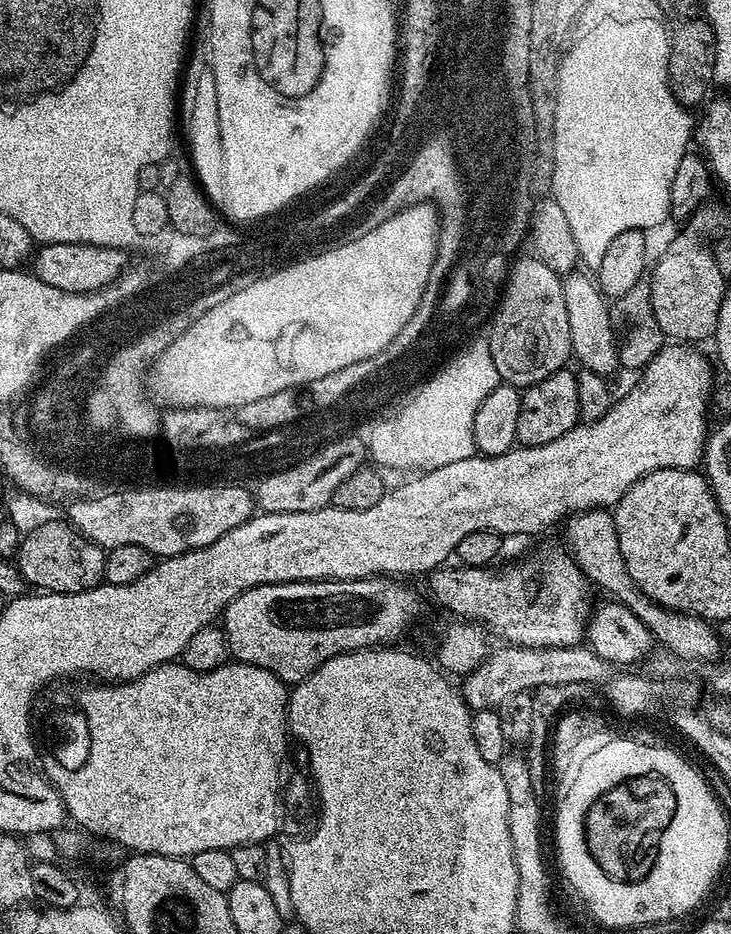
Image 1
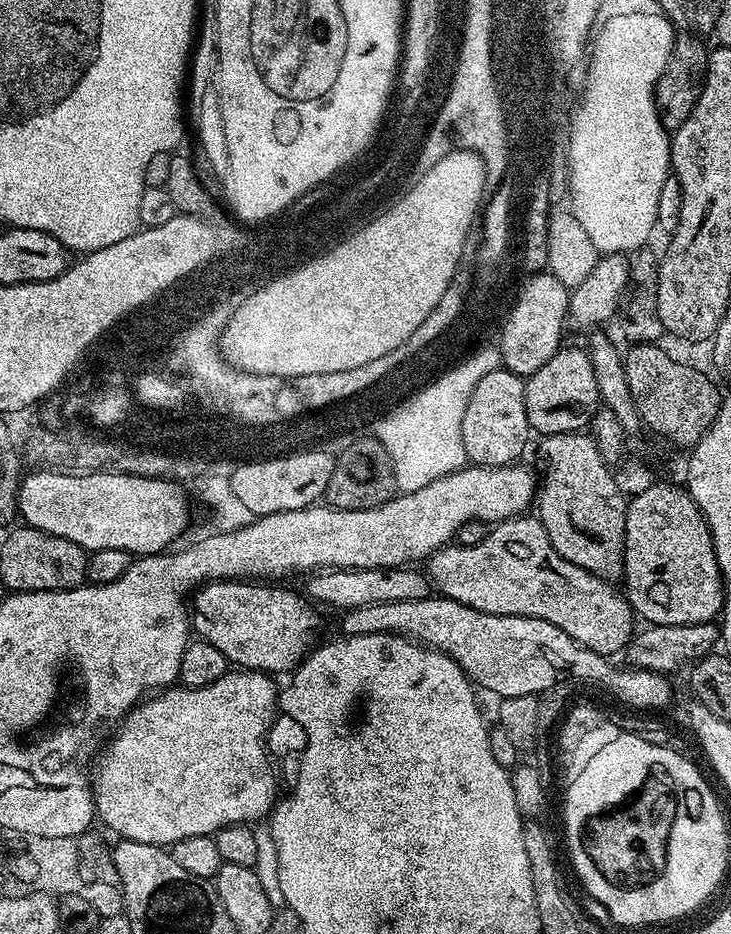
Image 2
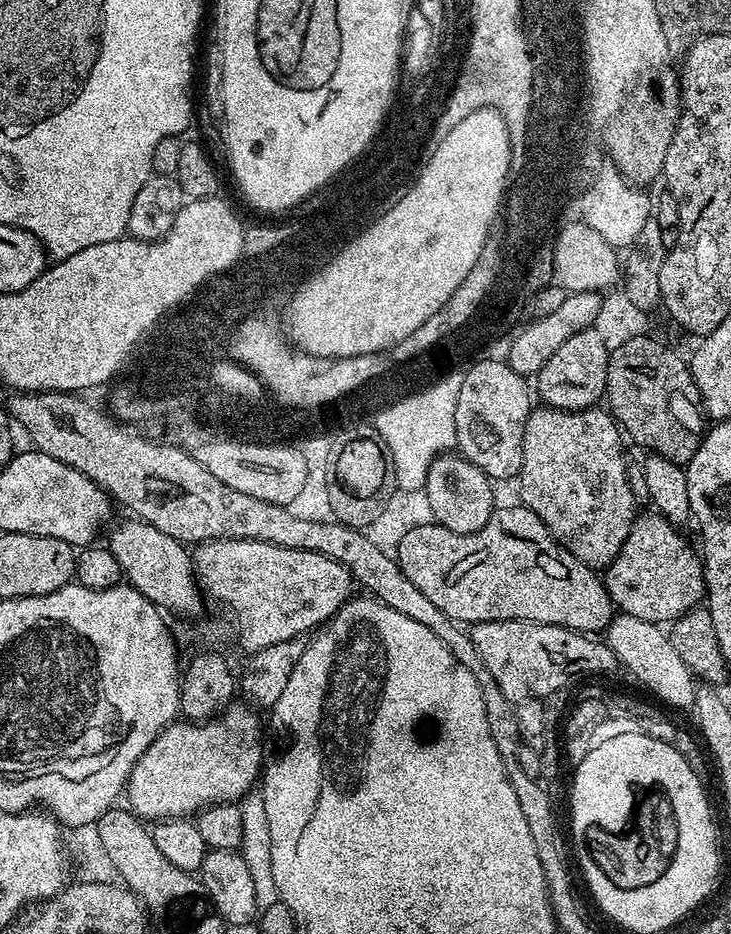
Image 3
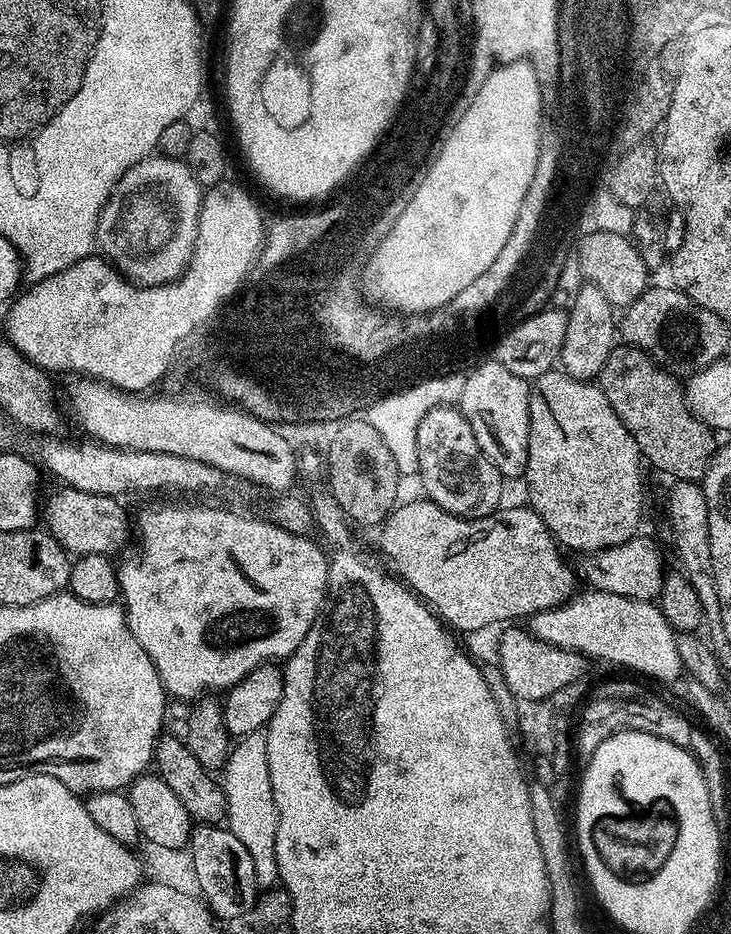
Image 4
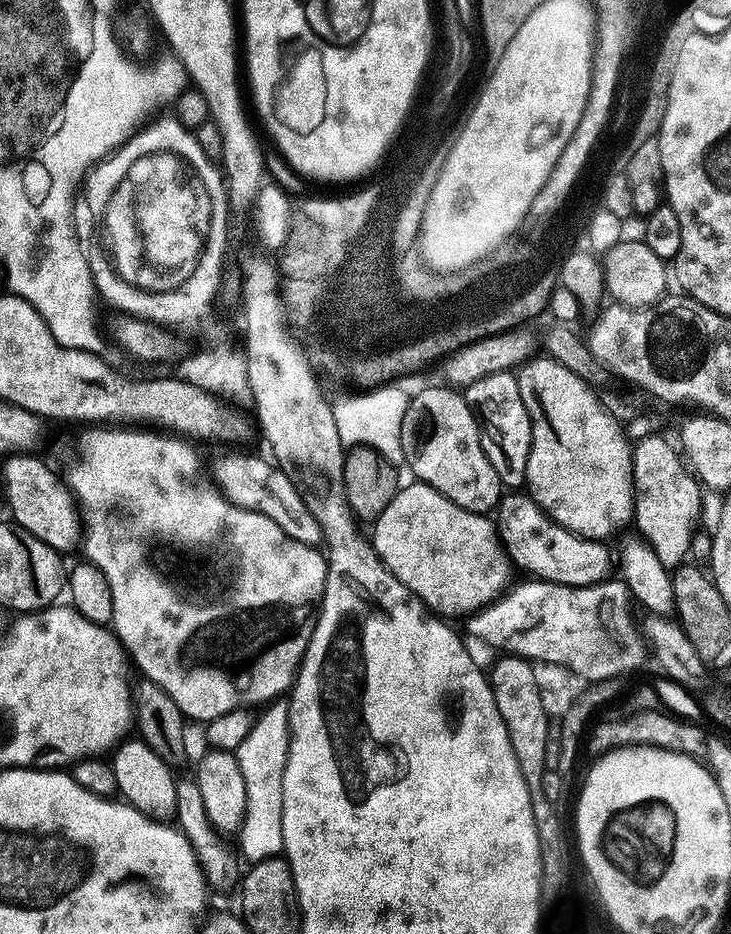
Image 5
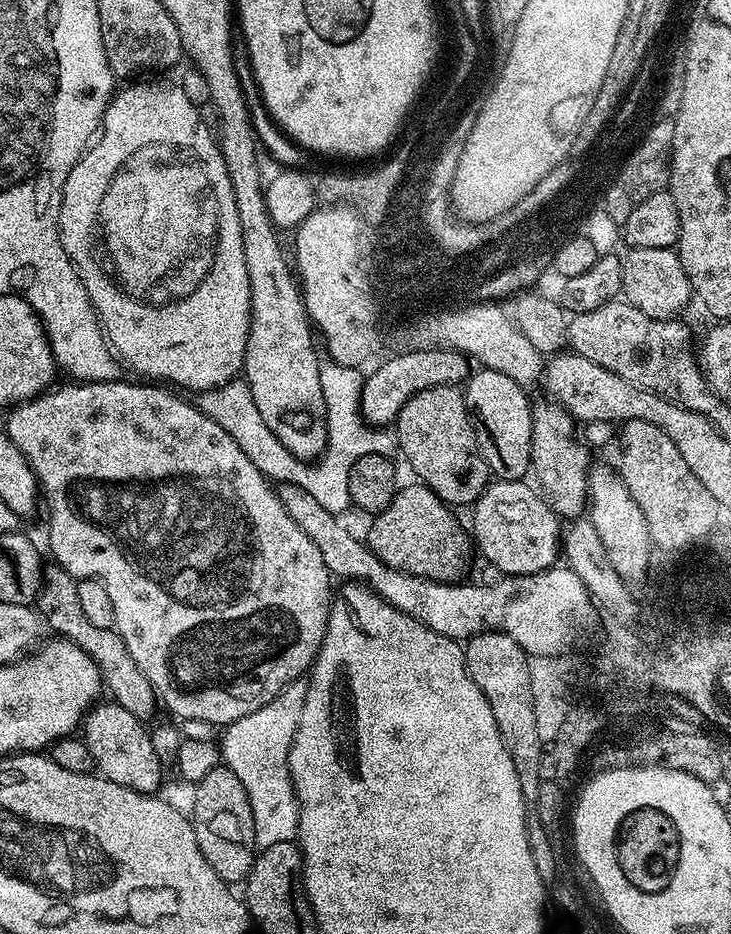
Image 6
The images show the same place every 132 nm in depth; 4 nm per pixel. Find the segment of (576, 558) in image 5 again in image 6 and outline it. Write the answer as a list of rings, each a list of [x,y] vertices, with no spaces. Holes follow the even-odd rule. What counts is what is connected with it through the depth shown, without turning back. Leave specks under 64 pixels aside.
[[[496,480],[489,483],[484,492],[477,497],[471,509],[473,512],[470,532],[474,537],[474,544],[479,555],[481,552],[498,571],[504,572],[500,574],[508,578],[535,576],[537,572],[547,572],[557,563],[558,549],[562,544],[562,528],[556,525],[558,523],[556,513],[546,503],[543,495],[531,483],[529,484],[524,480]]]

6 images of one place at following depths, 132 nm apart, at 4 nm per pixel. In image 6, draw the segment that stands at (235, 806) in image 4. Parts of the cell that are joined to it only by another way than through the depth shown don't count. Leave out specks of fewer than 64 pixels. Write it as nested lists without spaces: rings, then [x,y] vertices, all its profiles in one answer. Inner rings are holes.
[[[307,679],[291,680],[266,706],[254,710],[254,714],[246,714],[246,718],[238,718],[227,725],[224,732],[224,748],[222,744],[223,763],[238,776],[238,782],[246,790],[250,798],[250,810],[254,814],[254,838],[257,849],[269,848],[278,842],[295,841],[300,826],[300,808],[296,804],[296,791],[292,789],[292,775],[288,769],[288,755],[292,749],[292,739],[302,714],[302,702],[306,702]]]

